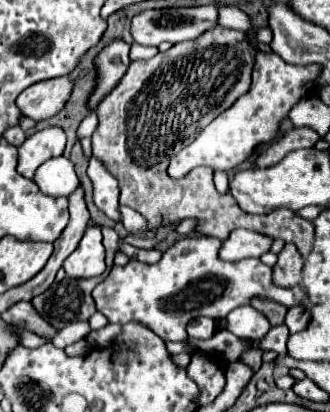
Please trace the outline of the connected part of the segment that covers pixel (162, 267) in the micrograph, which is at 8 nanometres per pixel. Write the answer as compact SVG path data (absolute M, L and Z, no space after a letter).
M181 238L163 252L157 264L129 260L123 268L113 266L109 276L93 290L97 310L113 324L139 322L153 330L161 340L185 342L185 326L197 316L221 320L237 306L247 306L253 298L269 298L285 308L301 304L305 296L301 286L275 286L271 280L273 270L259 258L225 262L219 258L219 248L221 240L217 238Z

